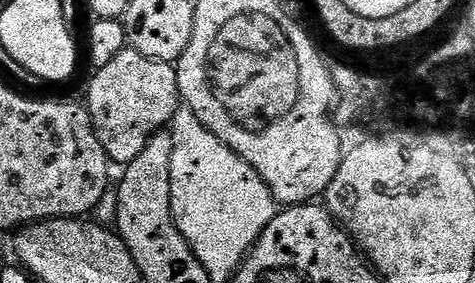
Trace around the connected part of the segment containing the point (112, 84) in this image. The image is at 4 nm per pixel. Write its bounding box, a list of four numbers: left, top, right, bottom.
[85,49,180,164]

